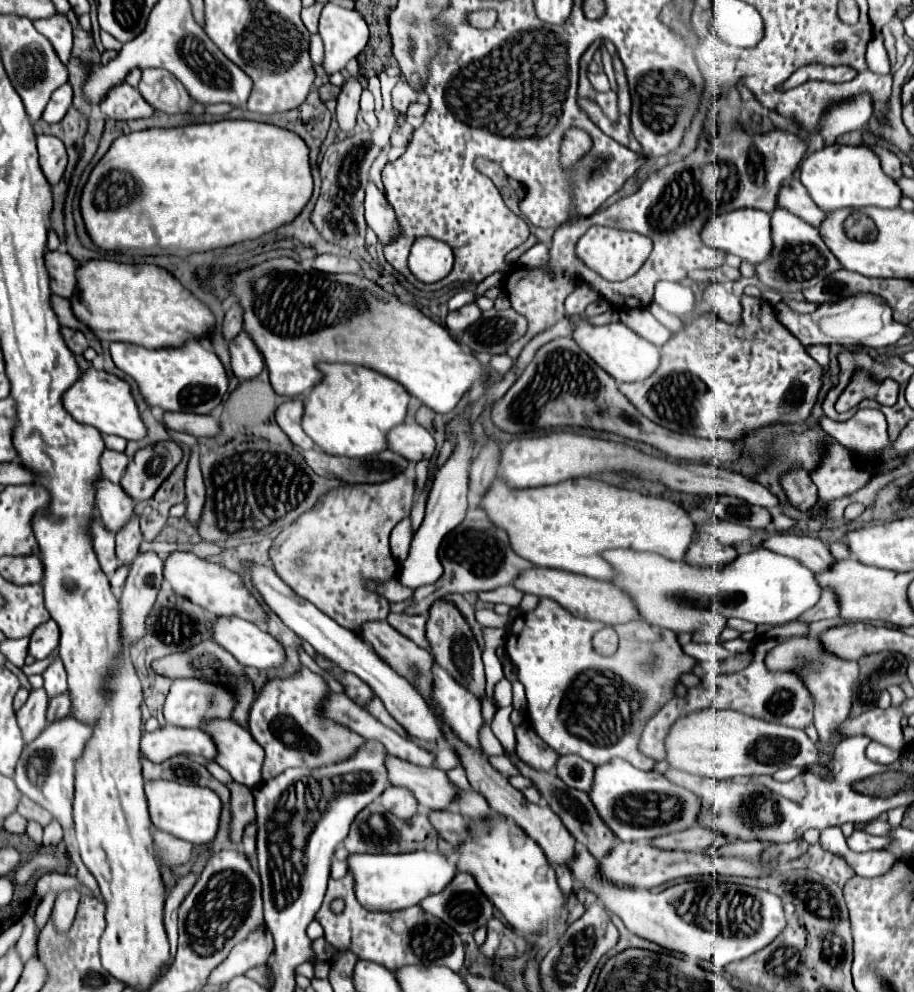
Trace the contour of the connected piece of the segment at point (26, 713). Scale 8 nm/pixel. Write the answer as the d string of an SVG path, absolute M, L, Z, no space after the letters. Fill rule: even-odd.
M39 688L29 694L29 700L17 712L17 724L23 732L25 744L35 740L35 736L39 736L39 732L43 732L43 728L47 726L47 718L45 718L47 704L49 704L47 692L43 688Z

